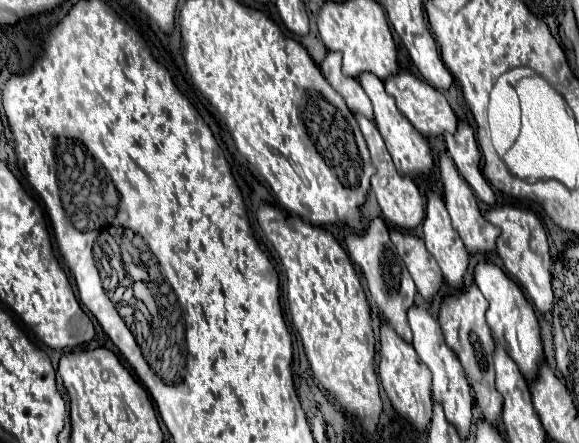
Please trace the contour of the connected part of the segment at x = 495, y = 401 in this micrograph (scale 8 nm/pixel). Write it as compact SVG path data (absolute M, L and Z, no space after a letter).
M471 284L467 288L467 292L459 294L459 296L447 296L441 302L441 310L439 310L439 324L443 328L445 334L445 342L447 346L459 356L467 380L471 384L471 390L475 394L475 402L477 408L481 408L483 418L491 424L495 424L501 418L501 396L495 388L495 368L493 368L493 336L491 336L491 328L487 328L487 322L483 320L487 312L487 300L485 296L479 292L479 288L475 288L475 284Z

